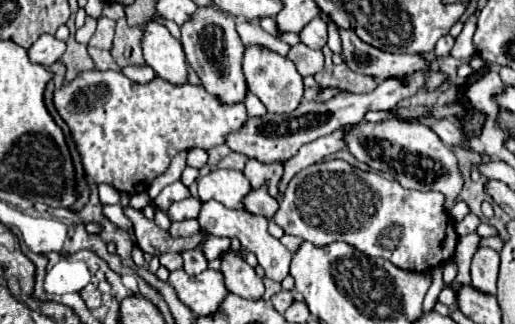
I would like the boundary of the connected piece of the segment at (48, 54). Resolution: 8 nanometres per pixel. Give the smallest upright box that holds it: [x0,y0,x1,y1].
[29,34,65,68]

